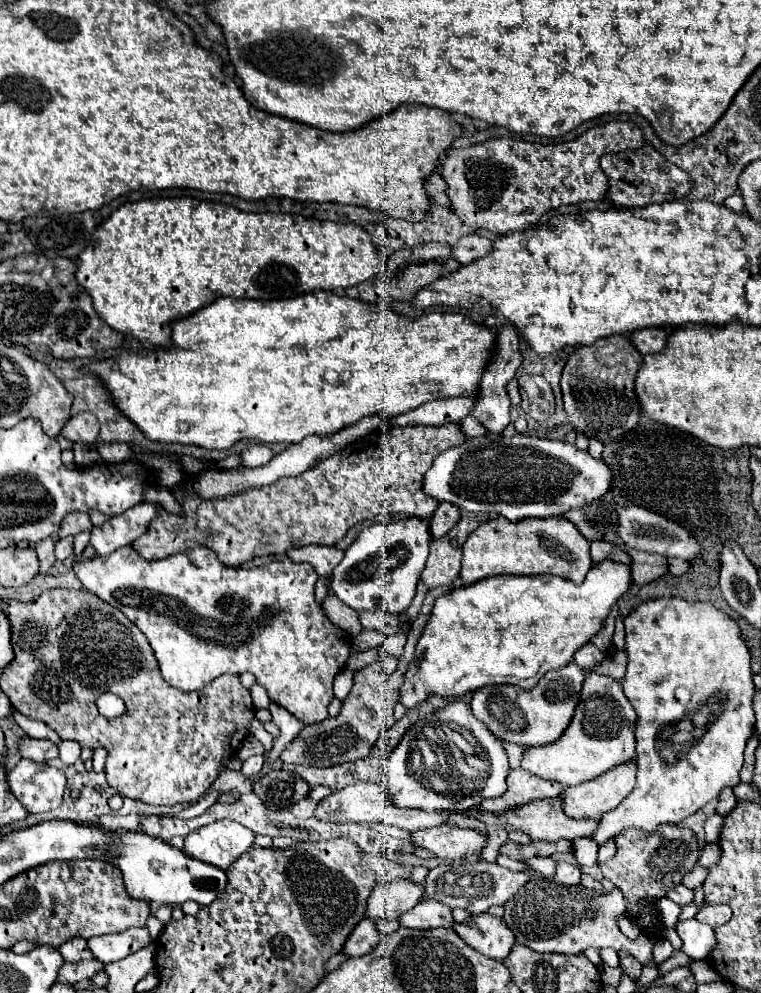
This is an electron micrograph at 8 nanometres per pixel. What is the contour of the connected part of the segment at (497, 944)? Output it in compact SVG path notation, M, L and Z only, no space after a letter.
M488 912L474 914L466 922L456 922L454 930L468 946L494 960L506 958L516 944L516 938L506 922Z

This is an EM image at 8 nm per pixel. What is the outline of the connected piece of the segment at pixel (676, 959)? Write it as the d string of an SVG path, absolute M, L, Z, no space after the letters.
M676 952L672 958L668 958L664 964L660 964L660 976L664 976L666 972L670 972L670 970L674 970L676 967L689 967L692 962L694 960L688 960L686 954Z

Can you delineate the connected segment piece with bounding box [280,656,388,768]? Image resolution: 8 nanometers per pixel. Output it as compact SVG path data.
M378 656L374 660L374 664L368 664L360 670L356 670L354 672L354 688L342 702L340 714L334 718L326 718L318 724L306 726L298 734L298 738L294 738L290 744L286 744L286 748L280 754L280 762L328 768L328 766L366 758L382 730L378 714L376 714L376 708L382 706L380 692L384 692L386 682L388 682L388 674L382 670L382 660L384 660L384 656Z

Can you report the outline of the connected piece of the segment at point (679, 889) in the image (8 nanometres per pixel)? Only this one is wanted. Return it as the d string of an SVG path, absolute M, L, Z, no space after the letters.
M678 884L678 886L674 886L674 888L668 888L668 890L666 890L666 898L674 900L674 902L676 902L676 904L680 904L680 906L686 906L686 904L690 904L690 902L692 902L692 892L690 892L686 886Z

